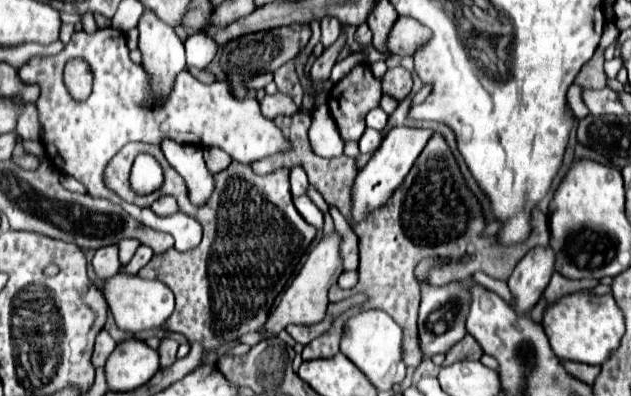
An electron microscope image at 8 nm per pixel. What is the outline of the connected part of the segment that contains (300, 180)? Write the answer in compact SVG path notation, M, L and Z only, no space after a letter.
M293 165L291 167L291 193L293 195L305 195L307 185L309 185L309 181L307 181L307 175L305 175L303 167Z

